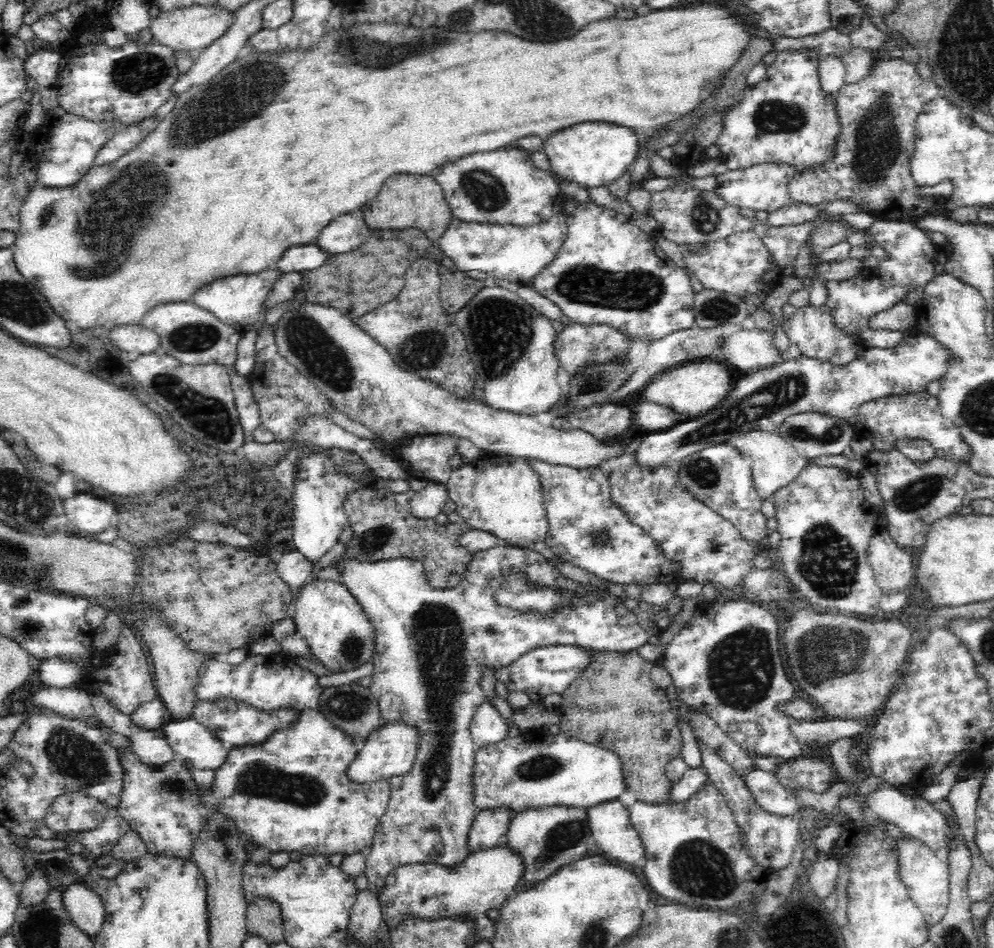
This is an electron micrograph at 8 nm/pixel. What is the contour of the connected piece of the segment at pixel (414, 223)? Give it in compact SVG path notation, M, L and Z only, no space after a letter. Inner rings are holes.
M394 174L386 178L378 196L364 206L365 222L374 230L420 228L429 238L440 239L457 219L446 200L442 185L433 174Z

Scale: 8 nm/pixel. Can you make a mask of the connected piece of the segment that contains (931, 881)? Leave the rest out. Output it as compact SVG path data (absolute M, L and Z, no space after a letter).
M903 834L898 835L903 839L903 843L900 843L902 879L908 887L911 900L922 911L925 922L933 925L939 921L949 905L950 863L945 857L930 850L917 839Z

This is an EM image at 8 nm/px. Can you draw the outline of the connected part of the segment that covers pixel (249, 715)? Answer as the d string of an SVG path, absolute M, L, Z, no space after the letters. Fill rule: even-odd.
M201 700L196 710L195 720L207 730L214 731L214 735L224 741L226 747L232 750L235 747L258 745L264 742L274 730L290 724L296 718L296 714L298 713L294 710L266 714L250 709L248 706L238 705L238 703L233 701L222 704L208 703Z

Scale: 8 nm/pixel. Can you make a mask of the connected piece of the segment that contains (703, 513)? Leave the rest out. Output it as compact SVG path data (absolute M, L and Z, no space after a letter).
M642 461L622 462L610 471L609 482L614 501L630 513L630 517L638 525L650 531L658 539L666 555L684 563L682 578L696 579L698 582L721 584L724 588L733 589L741 586L741 576L754 566L754 546L739 532L735 524L724 518L718 511L710 508L705 502L698 500L681 484L679 469L672 465L648 465Z

